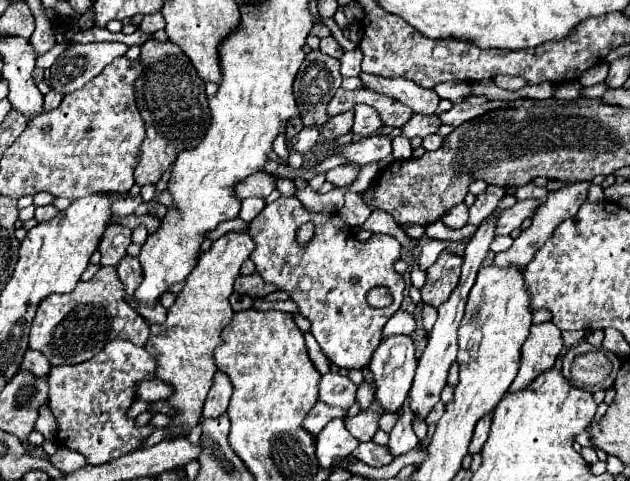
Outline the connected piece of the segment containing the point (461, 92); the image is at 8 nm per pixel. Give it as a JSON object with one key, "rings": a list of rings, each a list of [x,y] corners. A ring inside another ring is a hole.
{"rings":[[[447,81],[447,83],[435,85],[435,93],[437,93],[441,99],[451,99],[453,103],[459,103],[463,97],[471,95],[471,89],[467,87],[467,83]]]}

